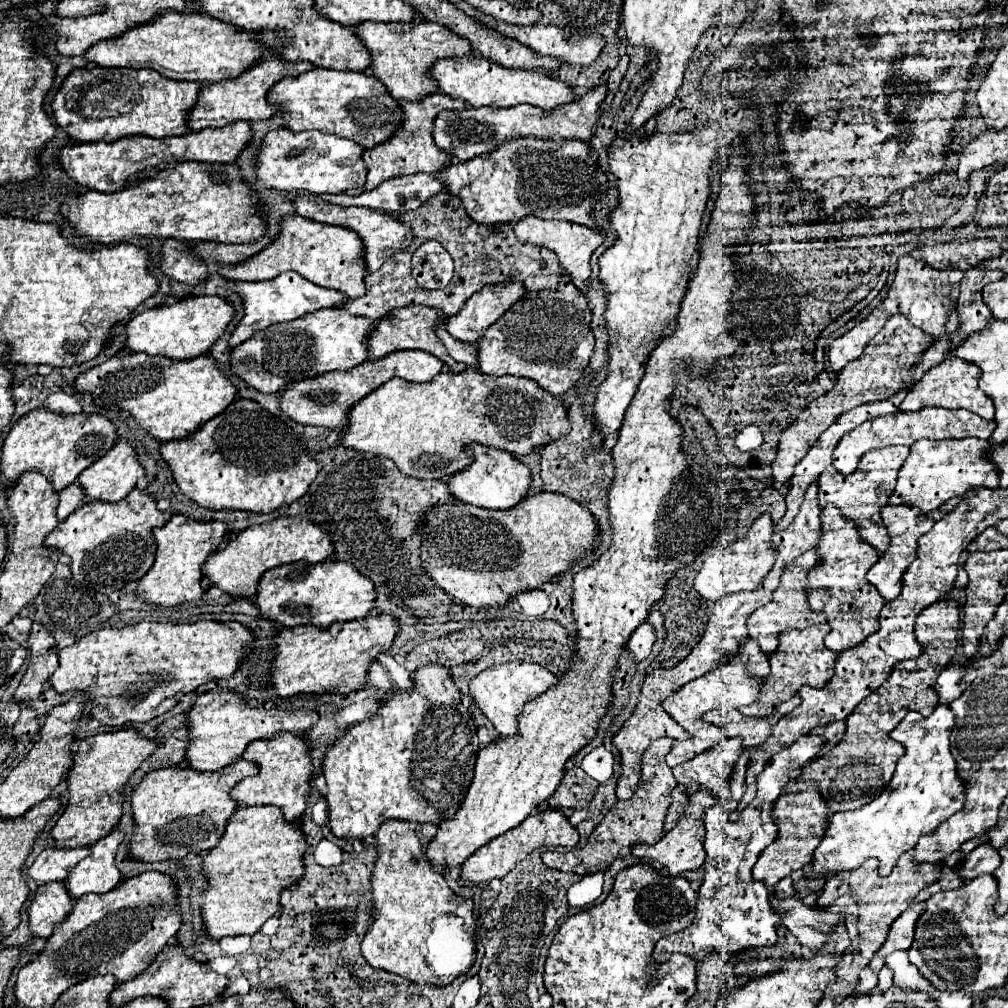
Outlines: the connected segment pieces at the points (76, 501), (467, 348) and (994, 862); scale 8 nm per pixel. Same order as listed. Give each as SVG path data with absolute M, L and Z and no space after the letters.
M71 484L63 492L59 492L59 506L57 506L57 518L59 518L59 522L65 520L83 502L85 502L85 496L83 496L83 490L79 488L79 484Z
M441 316L439 322L435 324L435 332L439 336L439 340L443 342L443 346L447 348L447 352L457 360L457 362L463 362L467 366L475 364L475 354L477 354L477 348L473 344L467 344L467 342L461 342L461 340L455 340L453 336L449 336L449 332L445 330L445 318Z
M979 844L967 858L965 858L965 864L959 868L959 876L963 880L973 880L977 878L979 874L991 874L999 868L1001 864L1001 858L999 858L999 852L989 846L989 844Z

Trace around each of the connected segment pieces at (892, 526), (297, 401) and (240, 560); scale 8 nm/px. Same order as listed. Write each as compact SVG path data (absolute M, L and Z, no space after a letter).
M885 504L881 508L881 520L889 532L891 544L889 548L879 556L879 560L871 566L871 570L867 572L867 580L879 590L879 594L885 600L893 600L895 596L899 596L901 586L903 586L903 572L907 568L907 564L911 564L911 560L915 560L915 548L917 548L917 540L919 536L923 536L927 530L931 530L933 520L927 520L923 512L919 512L919 508L911 508L911 506L891 506Z
M399 350L399 352L391 352L389 356L383 356L379 360L365 360L363 364L347 370L347 372L325 372L319 374L315 378L305 378L305 380L295 380L293 384L287 384L287 388L283 388L283 392L279 392L279 406L283 410L285 416L289 416L291 420L299 422L299 424L311 424L311 426L325 426L325 428L343 428L345 426L345 418L347 418L347 408L355 402L361 400L363 394L375 390L377 386L385 384L389 378L403 378L407 382L429 382L435 374L439 374L443 368L443 362L437 356L431 356L429 352L419 352L419 350Z
M277 518L267 524L255 524L241 530L235 540L231 538L223 548L211 552L203 564L203 576L221 592L233 598L249 598L257 592L259 576L275 566L291 562L317 564L331 558L333 544L327 530L319 528L307 518Z

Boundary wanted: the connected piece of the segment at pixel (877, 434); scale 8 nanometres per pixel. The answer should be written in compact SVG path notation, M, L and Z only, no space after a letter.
M921 408L915 412L899 410L891 416L867 420L867 422L859 424L857 428L853 428L849 434L845 434L833 452L833 468L843 474L849 474L857 468L857 462L863 456L863 452L869 452L873 448L883 448L883 446L893 446L893 444L911 446L915 440L921 440L921 438L945 440L945 438L975 436L981 440L989 440L993 430L995 430L993 420L983 420L981 416L977 416L969 410L945 410L945 408Z

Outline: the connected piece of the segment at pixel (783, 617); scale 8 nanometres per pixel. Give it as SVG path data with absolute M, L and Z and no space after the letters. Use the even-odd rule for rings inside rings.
M815 550L803 552L801 556L797 556L793 560L793 564L789 562L781 574L779 580L779 588L773 592L769 604L757 608L755 612L749 614L747 618L747 632L749 636L759 642L759 648L765 654L771 654L777 648L777 634L787 630L787 628L804 629L817 622L817 614L813 614L807 606L807 572L811 566L815 566L819 562L819 556ZM813 622L813 624L811 624Z

